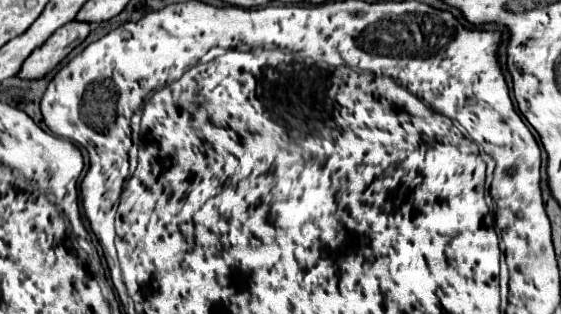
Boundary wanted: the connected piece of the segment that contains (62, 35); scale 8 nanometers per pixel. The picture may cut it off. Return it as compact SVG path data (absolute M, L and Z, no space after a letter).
M70 21L68 25L60 27L44 45L40 45L40 49L36 49L36 53L32 53L32 57L28 57L28 61L24 61L18 77L26 81L42 79L60 61L64 61L66 55L70 55L74 47L78 47L86 39L88 33L90 25L80 21Z

